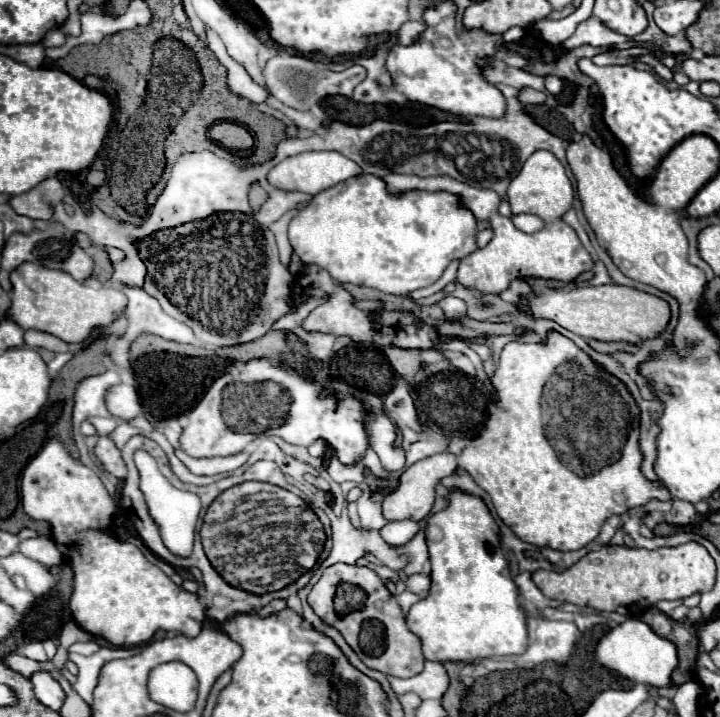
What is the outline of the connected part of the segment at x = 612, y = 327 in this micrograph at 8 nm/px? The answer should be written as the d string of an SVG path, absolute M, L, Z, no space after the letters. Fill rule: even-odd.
M607 284L607 286L585 286L585 288L569 288L557 290L557 292L539 292L537 298L531 298L531 314L535 318L551 318L557 320L567 330L595 340L605 342L639 342L657 338L665 332L667 324L671 322L671 308L669 302L665 302L659 296L647 294L637 288L627 288L619 284Z

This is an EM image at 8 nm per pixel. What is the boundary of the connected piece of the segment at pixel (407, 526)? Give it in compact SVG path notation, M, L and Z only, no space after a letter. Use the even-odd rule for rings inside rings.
M403 520L403 522L387 522L379 534L383 540L391 546L403 546L411 540L411 536L417 532L417 522L413 520Z

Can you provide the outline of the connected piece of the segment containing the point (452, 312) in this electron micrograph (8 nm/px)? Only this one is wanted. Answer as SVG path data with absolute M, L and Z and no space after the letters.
M447 296L447 298L443 298L443 300L439 302L439 306L445 310L445 314L447 314L449 318L465 316L465 304L463 304L463 300L459 300L459 298Z

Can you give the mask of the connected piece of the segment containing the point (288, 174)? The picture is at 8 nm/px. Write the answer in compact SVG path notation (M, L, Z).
M319 150L319 152L303 152L297 156L289 156L281 160L277 166L273 166L267 174L267 180L273 188L283 190L283 192L305 192L305 194L319 194L325 188L335 186L337 182L343 182L355 174L359 174L361 168L349 160L347 156L331 150Z

